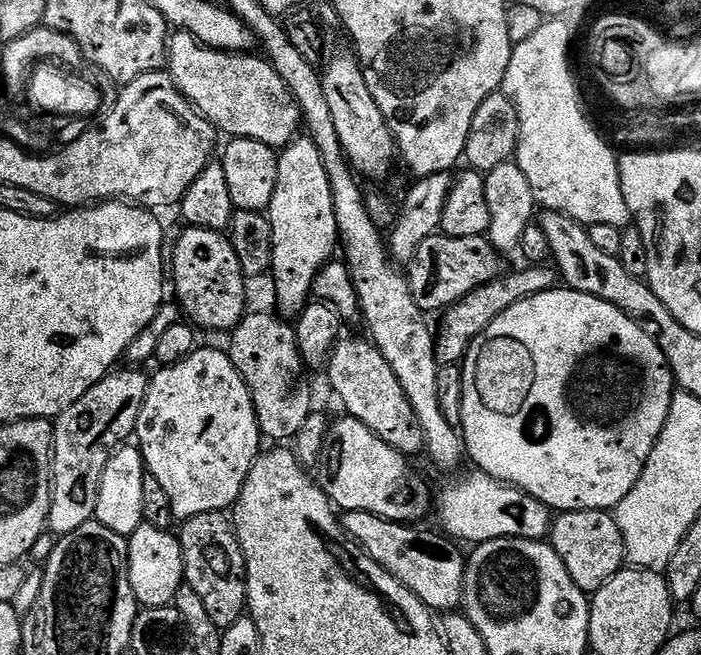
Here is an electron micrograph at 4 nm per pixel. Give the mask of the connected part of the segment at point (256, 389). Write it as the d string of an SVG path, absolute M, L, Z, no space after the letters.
M249 311L231 329L230 355L252 395L261 437L291 441L314 411L312 388L304 377L306 365L300 356L296 329L273 313Z

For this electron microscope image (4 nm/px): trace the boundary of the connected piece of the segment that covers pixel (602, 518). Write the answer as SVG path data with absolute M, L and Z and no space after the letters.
M607 511L602 512L562 512L553 515L552 528L546 533L547 539L552 539L550 545L551 551L557 560L563 564L564 568L570 574L570 578L575 582L577 588L581 590L596 590L601 587L613 575L612 572L616 568L616 552L618 556L618 548L612 543L617 543L618 536L614 531L614 520Z

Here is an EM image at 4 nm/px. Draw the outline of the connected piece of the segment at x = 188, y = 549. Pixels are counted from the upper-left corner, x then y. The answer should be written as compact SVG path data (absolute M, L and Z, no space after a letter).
M203 512L187 517L178 531L180 553L184 559L183 583L204 600L213 625L226 629L246 612L246 584L236 575L245 571L244 554L232 527L231 519L224 512Z

